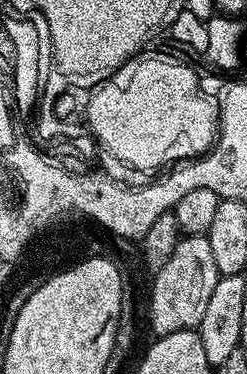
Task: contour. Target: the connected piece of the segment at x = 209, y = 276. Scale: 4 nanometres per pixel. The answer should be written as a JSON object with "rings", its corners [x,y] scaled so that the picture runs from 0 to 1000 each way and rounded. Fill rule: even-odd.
{"rings":[[[741,628],[696,676],[696,690],[668,703],[664,717],[619,730],[623,762],[607,770],[607,877],[628,901],[676,898],[713,882],[798,880],[826,850],[826,826],[858,797],[858,775],[874,775],[887,735],[874,722],[874,698],[858,693],[858,658],[846,628]]]}

